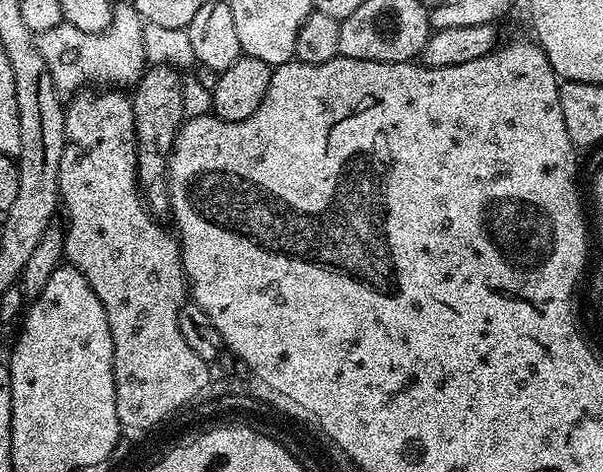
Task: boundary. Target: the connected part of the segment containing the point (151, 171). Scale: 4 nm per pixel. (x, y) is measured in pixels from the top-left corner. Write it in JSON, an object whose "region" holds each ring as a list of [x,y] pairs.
{"region":[[[151,65],[134,86],[131,106],[134,113],[134,129],[138,163],[136,173],[144,202],[152,214],[159,219],[170,214],[171,201],[168,199],[167,158],[170,156],[175,137],[185,116],[182,107],[184,78],[173,65]]]}

